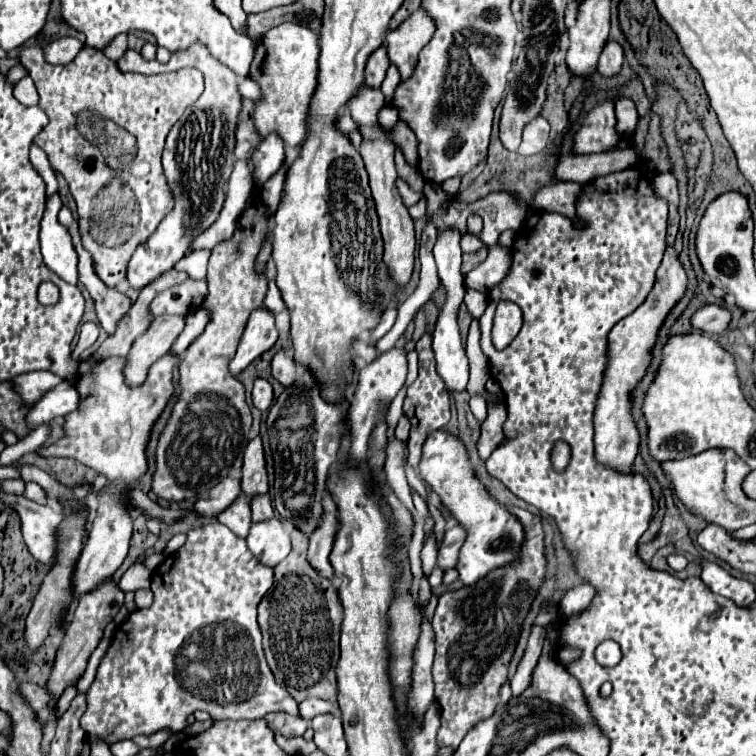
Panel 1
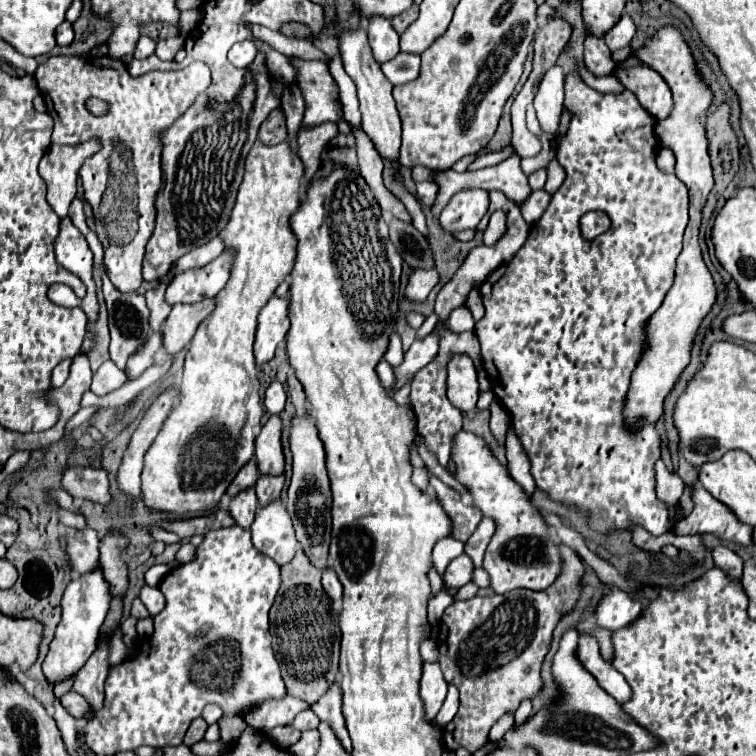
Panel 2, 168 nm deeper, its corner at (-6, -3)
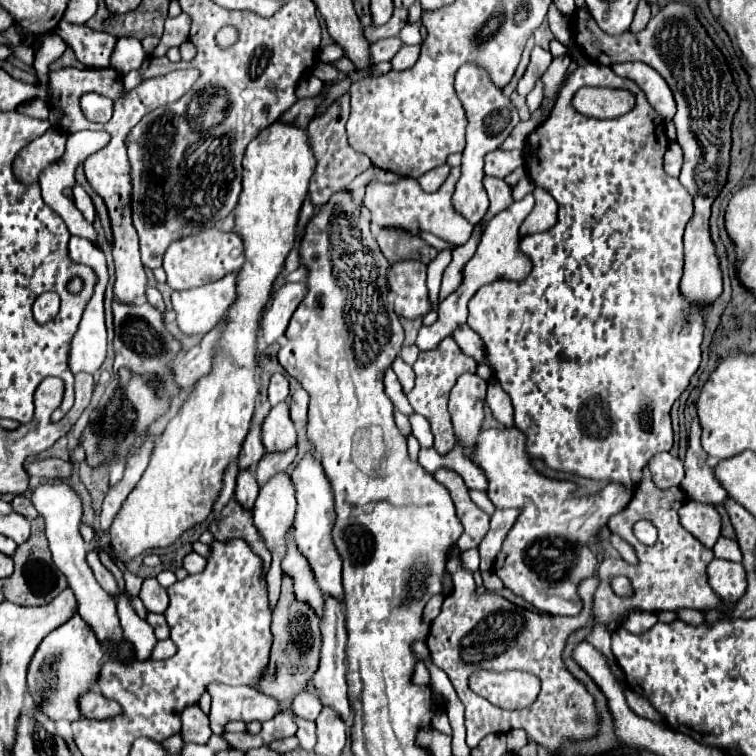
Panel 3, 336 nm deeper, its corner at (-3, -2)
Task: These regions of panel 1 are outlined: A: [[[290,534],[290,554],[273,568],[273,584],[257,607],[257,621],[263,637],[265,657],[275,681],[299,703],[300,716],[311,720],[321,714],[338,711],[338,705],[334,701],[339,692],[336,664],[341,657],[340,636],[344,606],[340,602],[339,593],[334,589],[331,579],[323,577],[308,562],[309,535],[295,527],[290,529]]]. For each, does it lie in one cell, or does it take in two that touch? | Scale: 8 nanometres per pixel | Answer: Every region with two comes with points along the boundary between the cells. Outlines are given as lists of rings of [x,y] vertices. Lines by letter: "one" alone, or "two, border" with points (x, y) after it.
A: two, border (333, 701), (311, 696), (299, 704)

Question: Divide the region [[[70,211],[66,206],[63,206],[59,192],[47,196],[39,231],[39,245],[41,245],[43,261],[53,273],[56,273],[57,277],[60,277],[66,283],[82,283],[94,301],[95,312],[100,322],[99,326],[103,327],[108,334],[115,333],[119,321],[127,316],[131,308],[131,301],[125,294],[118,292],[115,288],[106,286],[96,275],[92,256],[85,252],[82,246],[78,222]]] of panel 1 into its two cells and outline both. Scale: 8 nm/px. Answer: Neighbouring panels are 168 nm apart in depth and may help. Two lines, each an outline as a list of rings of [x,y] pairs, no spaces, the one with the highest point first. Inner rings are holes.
[[[59,192],[47,196],[40,220],[39,245],[47,267],[66,283],[78,284],[78,255],[73,249],[68,230],[57,220],[63,203]]]
[[[62,206],[57,220],[68,230],[73,249],[78,255],[78,281],[82,283],[94,301],[99,326],[103,327],[108,334],[115,333],[119,321],[127,316],[131,301],[125,294],[106,286],[96,275],[92,256],[85,252],[82,246],[78,222],[70,211],[66,206]]]

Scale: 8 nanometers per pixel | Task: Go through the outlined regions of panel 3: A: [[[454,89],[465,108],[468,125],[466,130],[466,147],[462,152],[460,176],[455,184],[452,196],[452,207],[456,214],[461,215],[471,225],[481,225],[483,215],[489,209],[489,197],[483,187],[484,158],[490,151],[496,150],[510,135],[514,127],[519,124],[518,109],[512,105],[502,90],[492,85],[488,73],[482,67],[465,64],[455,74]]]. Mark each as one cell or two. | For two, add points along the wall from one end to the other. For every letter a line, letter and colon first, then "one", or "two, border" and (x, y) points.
A: one

